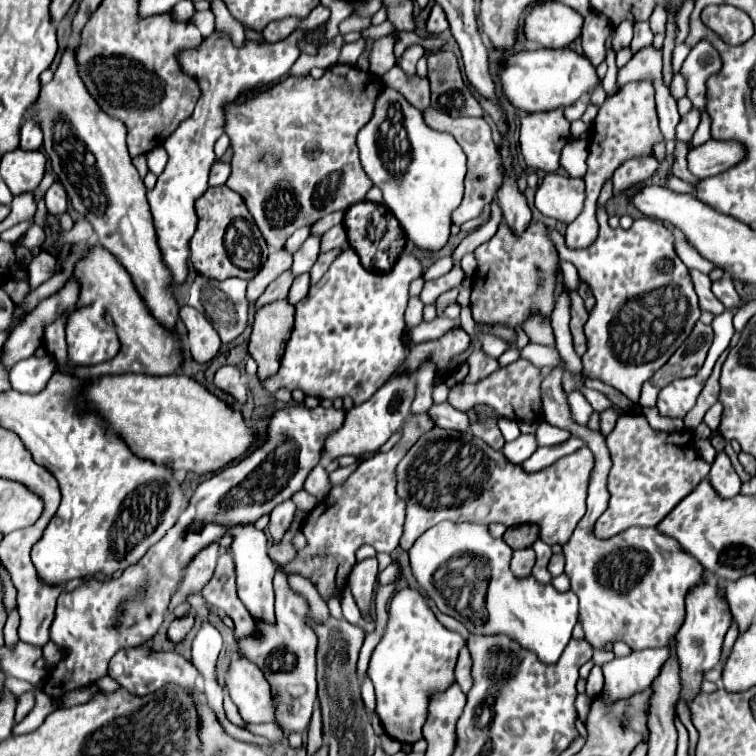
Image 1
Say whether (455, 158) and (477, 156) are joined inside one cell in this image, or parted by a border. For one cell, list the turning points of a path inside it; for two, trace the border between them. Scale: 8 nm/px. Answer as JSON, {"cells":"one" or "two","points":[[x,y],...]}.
{"cells":"two","points":[[423,111],[426,124],[434,130],[451,134],[467,156],[467,176],[464,180],[465,194],[460,206],[452,212],[452,224]]}

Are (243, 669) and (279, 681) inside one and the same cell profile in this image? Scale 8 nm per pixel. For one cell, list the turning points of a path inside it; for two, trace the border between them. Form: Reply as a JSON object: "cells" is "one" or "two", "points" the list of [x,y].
{"cells":"two","points":[[243,657],[254,662],[260,668],[261,673],[264,673],[265,681],[268,681],[273,696],[273,711],[276,723]]}

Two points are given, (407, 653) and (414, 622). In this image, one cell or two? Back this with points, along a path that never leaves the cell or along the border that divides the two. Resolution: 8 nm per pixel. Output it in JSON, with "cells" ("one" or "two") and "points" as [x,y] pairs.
{"cells":"one","points":[[412,638]]}

